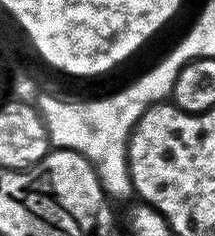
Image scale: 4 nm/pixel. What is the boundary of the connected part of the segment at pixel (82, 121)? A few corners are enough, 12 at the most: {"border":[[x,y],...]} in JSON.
{"border":[[129,81],[109,98],[38,102],[48,141],[92,163],[109,199],[133,197],[128,139],[165,101]]}

